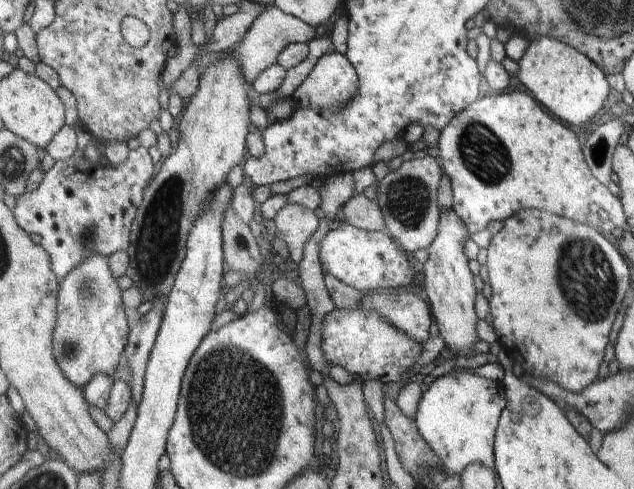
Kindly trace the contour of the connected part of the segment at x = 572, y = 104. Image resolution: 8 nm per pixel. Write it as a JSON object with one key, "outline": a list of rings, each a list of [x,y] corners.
{"outline":[[[540,36],[529,41],[523,56],[517,61],[517,79],[533,94],[537,102],[570,126],[583,126],[603,112],[609,85],[605,75],[579,51],[558,40]]]}

